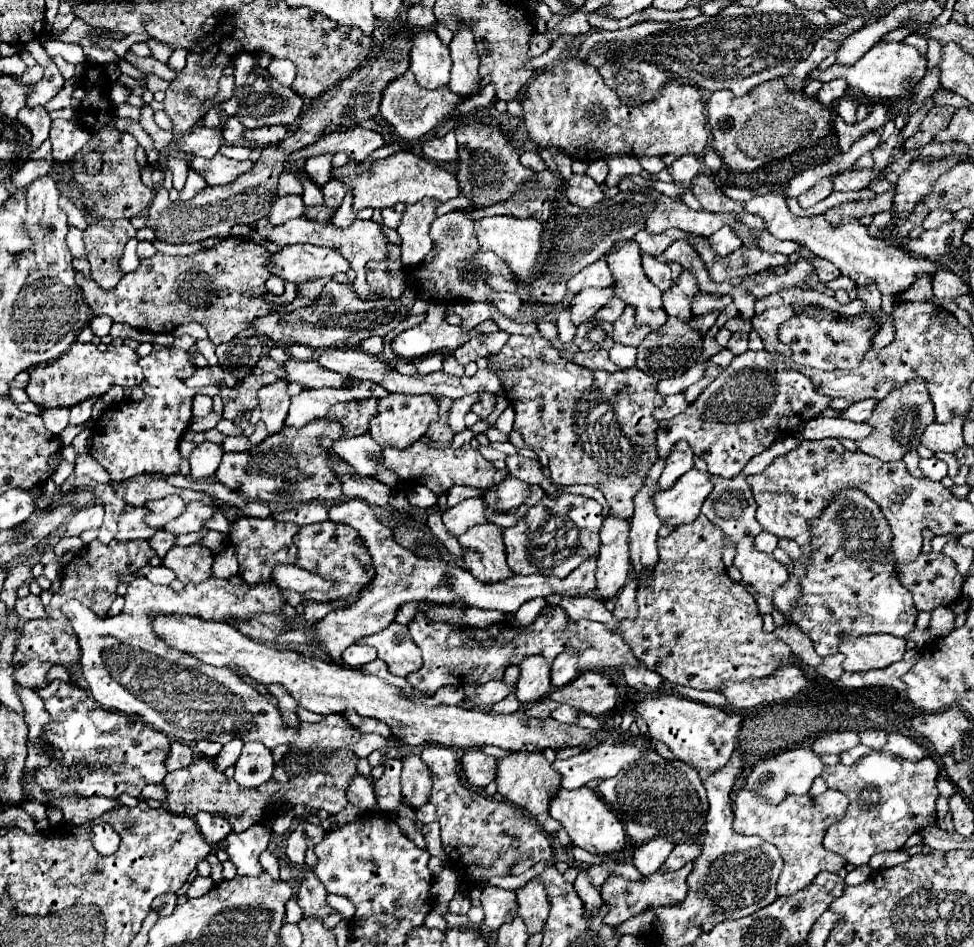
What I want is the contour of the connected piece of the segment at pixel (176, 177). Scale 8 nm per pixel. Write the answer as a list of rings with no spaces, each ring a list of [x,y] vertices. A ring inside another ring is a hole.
[[[171,152],[167,156],[167,168],[173,172],[173,188],[181,192],[183,190],[183,184],[187,180],[187,172],[189,172],[187,160],[179,152]]]

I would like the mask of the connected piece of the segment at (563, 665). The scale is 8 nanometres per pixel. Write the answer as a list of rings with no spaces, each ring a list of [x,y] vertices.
[[[573,648],[565,650],[561,656],[557,656],[551,664],[551,686],[561,688],[567,682],[571,682],[577,676],[577,654]]]

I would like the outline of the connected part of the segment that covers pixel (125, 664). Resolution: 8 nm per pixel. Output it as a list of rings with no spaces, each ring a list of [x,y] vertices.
[[[135,578],[133,582],[129,582],[124,598],[123,612],[113,618],[99,618],[89,608],[83,608],[81,602],[63,606],[63,614],[71,620],[71,626],[73,626],[75,634],[79,636],[83,678],[89,684],[91,696],[107,710],[117,710],[123,714],[141,716],[155,730],[165,732],[169,738],[185,742],[185,744],[199,742],[199,740],[227,744],[231,738],[241,738],[243,742],[259,740],[267,748],[275,748],[277,744],[291,744],[291,750],[295,750],[295,748],[313,748],[313,750],[333,748],[335,750],[335,748],[351,748],[359,740],[359,736],[361,736],[359,730],[355,730],[341,714],[329,714],[317,724],[301,722],[297,732],[293,728],[283,728],[281,712],[277,710],[277,706],[273,706],[267,696],[261,696],[253,686],[241,682],[241,678],[235,676],[229,668],[215,668],[215,666],[203,664],[201,660],[193,658],[191,654],[169,650],[165,646],[165,642],[153,634],[153,626],[151,626],[151,618],[149,618],[151,610],[171,612],[171,614],[173,612],[193,614],[193,616],[199,616],[205,620],[215,620],[215,622],[227,622],[227,616],[249,620],[253,614],[259,614],[259,612],[267,612],[267,614],[279,612],[285,600],[283,600],[277,584],[267,582],[267,584],[257,584],[257,586],[247,586],[247,584],[233,586],[233,584],[229,584],[229,580],[207,578],[205,582],[199,582],[199,584],[193,584],[193,582],[187,584],[185,590],[177,594],[169,586],[151,584],[147,578]]]

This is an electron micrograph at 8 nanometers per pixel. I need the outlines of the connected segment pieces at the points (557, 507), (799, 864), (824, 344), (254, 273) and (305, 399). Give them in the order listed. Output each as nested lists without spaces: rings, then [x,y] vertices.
[[[545,494],[515,526],[505,528],[503,532],[509,568],[515,574],[569,576],[581,562],[599,552],[599,530],[603,522],[601,510],[601,504],[591,498],[573,494],[549,498],[549,494]]]
[[[829,788],[825,794],[811,798],[811,796],[789,796],[781,804],[771,806],[763,798],[757,798],[749,790],[739,790],[733,804],[733,830],[739,834],[759,834],[763,840],[771,842],[781,850],[783,858],[783,872],[777,880],[777,892],[779,896],[791,896],[797,890],[809,886],[813,878],[827,870],[827,872],[839,872],[845,866],[845,860],[839,854],[833,854],[823,848],[823,836],[827,828],[835,822],[839,822],[845,816],[845,810],[849,806],[849,800],[839,790]]]
[[[861,286],[857,290],[859,300],[863,302],[863,310],[855,320],[845,320],[843,316],[833,316],[829,310],[821,310],[819,316],[811,316],[805,310],[797,310],[789,322],[781,324],[779,338],[783,344],[791,348],[791,360],[801,366],[821,368],[821,370],[837,370],[837,368],[855,368],[859,366],[863,354],[869,350],[871,338],[877,334],[877,316],[881,314],[881,294],[877,294],[875,286]]]
[[[229,236],[215,248],[189,256],[167,256],[157,252],[151,258],[143,258],[139,268],[125,274],[113,290],[103,290],[81,272],[75,272],[75,278],[93,314],[107,314],[113,322],[125,322],[153,334],[171,334],[175,326],[197,322],[205,326],[211,342],[219,346],[233,340],[251,320],[271,312],[271,306],[263,300],[265,280],[271,276],[265,268],[269,256],[271,252],[267,248],[245,238]]]
[[[321,388],[321,390],[303,390],[301,394],[291,398],[289,414],[285,418],[285,426],[289,428],[301,428],[313,420],[325,418],[329,408],[337,402],[349,402],[349,400],[359,400],[363,398],[359,390],[331,390],[331,388]]]

